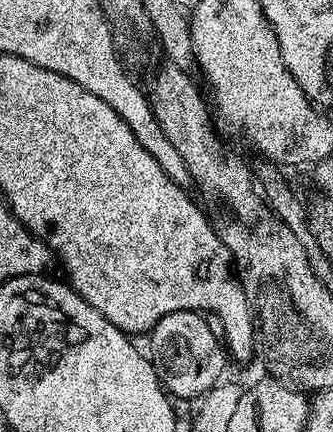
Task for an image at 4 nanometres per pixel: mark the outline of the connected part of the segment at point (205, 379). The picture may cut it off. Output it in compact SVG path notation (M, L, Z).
M178 311L169 313L169 317L161 317L149 332L149 339L149 358L168 396L195 401L224 378L223 370L229 364L228 352L221 340L213 337L206 318L200 312Z

